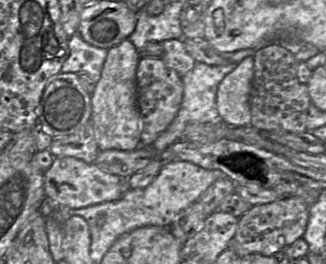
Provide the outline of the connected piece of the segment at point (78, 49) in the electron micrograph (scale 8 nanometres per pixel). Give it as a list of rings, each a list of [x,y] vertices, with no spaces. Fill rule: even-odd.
[[[75,33],[69,38],[69,51],[69,56],[61,67],[61,73],[85,73],[97,83],[108,49],[92,46]]]

